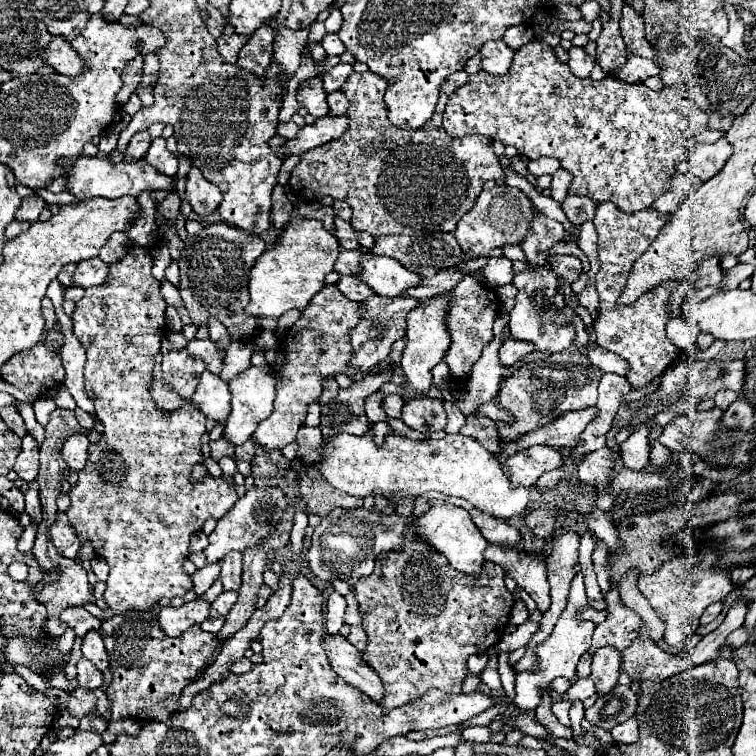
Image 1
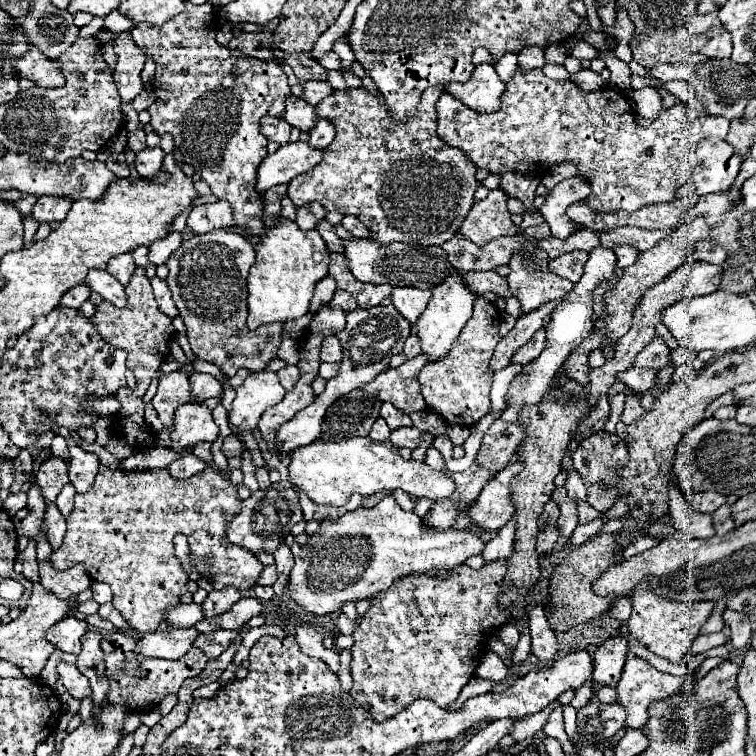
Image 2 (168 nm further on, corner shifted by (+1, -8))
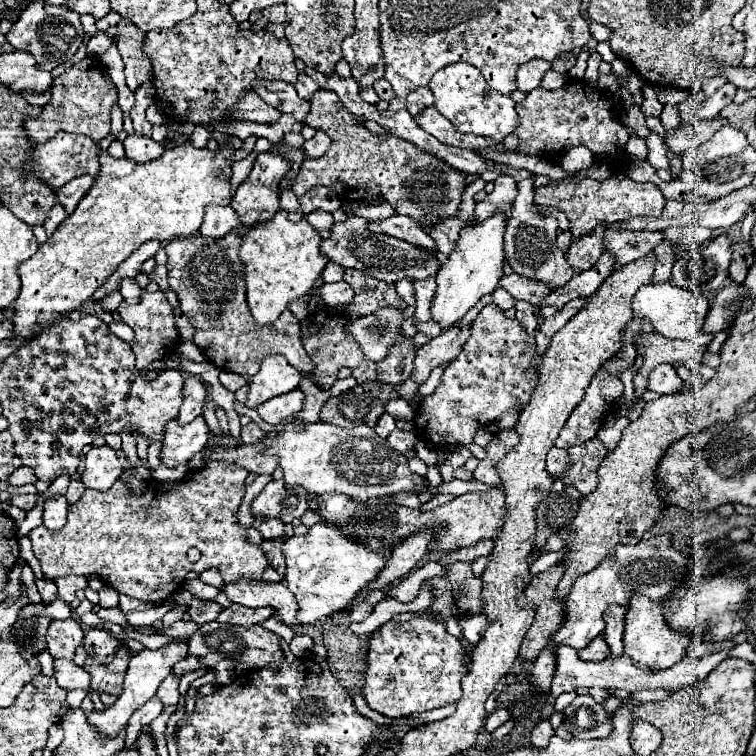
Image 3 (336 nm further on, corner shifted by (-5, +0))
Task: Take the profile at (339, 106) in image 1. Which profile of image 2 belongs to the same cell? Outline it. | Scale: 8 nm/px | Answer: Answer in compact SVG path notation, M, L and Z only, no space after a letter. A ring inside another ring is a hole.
M320 119L318 125L314 127L314 131L310 131L310 145L318 147L318 149L326 149L332 143L334 135L336 135L334 123L330 119Z

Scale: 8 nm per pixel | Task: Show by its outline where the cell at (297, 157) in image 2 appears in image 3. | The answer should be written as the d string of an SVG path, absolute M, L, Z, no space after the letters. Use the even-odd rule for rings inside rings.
M260 153L254 161L252 173L246 177L246 181L236 189L234 197L232 197L232 209L240 215L240 221L244 227L254 227L262 221L270 221L274 217L274 213L278 211L278 203L280 203L280 195L278 195L278 185L282 181L282 177L288 173L290 163L284 161L278 153Z

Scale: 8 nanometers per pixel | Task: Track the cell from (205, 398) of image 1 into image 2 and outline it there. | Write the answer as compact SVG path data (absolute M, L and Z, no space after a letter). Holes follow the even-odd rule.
M194 401L178 407L174 425L176 429L172 433L172 449L182 449L200 441L214 441L220 433L218 425L212 419L212 409L204 403Z

